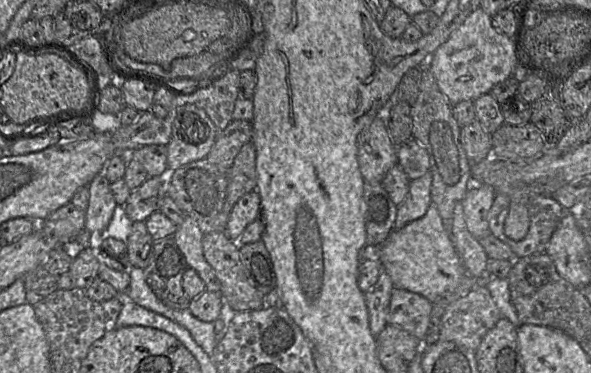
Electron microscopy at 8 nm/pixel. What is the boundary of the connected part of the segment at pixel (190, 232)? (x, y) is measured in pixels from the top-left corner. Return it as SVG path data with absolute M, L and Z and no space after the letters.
M187 216L184 222L177 227L173 237L185 256L188 267L197 272L204 282L206 290L220 293L220 282L204 257L202 245L204 234L199 224Z

